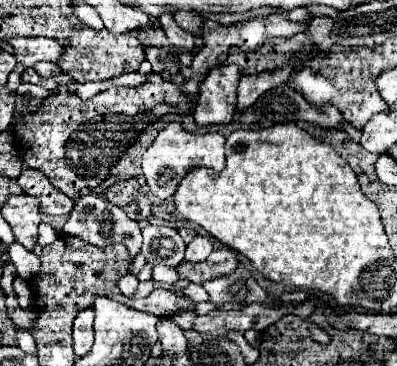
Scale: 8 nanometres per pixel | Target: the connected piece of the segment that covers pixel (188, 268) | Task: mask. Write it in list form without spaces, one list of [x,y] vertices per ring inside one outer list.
[[[219,248],[219,250],[213,250],[205,262],[199,262],[199,264],[181,262],[177,270],[179,270],[179,278],[185,278],[193,284],[203,284],[213,278],[229,276],[233,268],[237,268],[235,254],[229,248]]]

